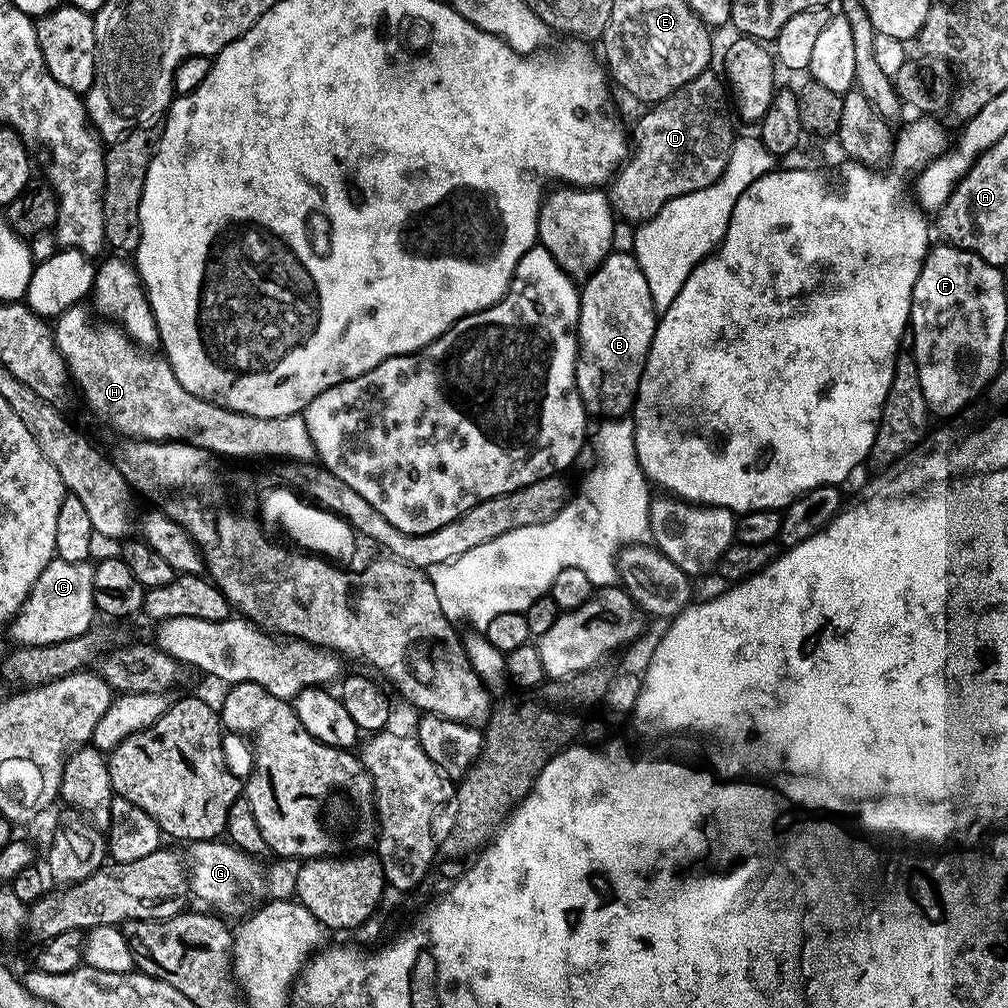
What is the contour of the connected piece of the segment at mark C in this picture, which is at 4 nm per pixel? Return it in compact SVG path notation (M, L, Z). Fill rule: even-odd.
M53 558L38 574L38 582L30 590L20 612L12 619L10 633L17 645L33 648L50 646L54 642L66 642L78 638L93 627L92 616L97 615L94 602L94 567L88 560L66 562Z

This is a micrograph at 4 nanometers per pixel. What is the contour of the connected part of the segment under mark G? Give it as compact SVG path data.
M217 838L198 840L187 845L186 864L191 895L195 899L197 896L204 903L201 905L220 914L240 907L255 909L266 896L265 869L260 869L242 849L235 848L232 844L223 844L224 842Z

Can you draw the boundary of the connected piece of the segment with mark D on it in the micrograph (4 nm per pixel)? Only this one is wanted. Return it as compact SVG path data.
M709 70L698 74L696 78L690 78L686 86L674 90L674 94L670 94L665 100L651 105L647 109L648 113L637 122L636 144L634 140L630 155L611 181L610 205L619 219L621 216L624 220L636 220L635 222L649 220L666 201L705 188L724 172L728 165L728 153L732 150L734 131L732 132L732 120L728 117L730 100L726 95L725 81L720 76L716 77L714 72Z

